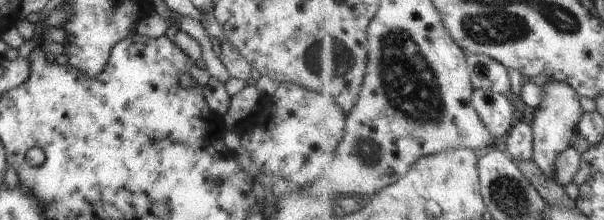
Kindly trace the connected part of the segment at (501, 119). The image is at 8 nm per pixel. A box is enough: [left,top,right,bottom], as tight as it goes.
[472,88,516,137]

